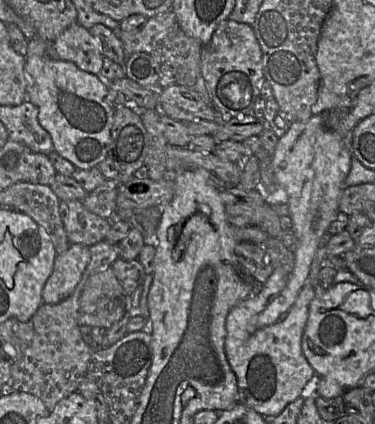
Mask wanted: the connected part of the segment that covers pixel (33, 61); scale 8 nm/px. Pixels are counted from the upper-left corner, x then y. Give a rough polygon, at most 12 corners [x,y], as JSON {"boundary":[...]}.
{"boundary":[[34,36],[27,100],[81,170],[109,155],[108,83]]}

